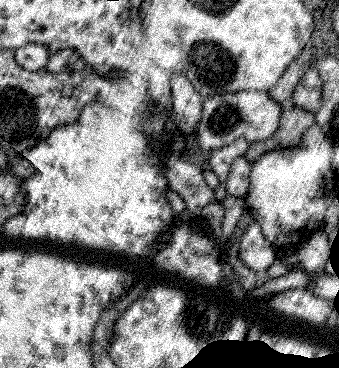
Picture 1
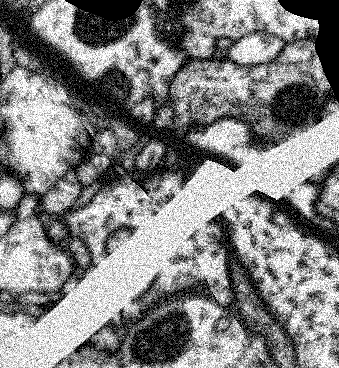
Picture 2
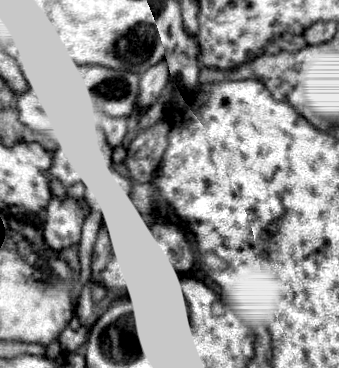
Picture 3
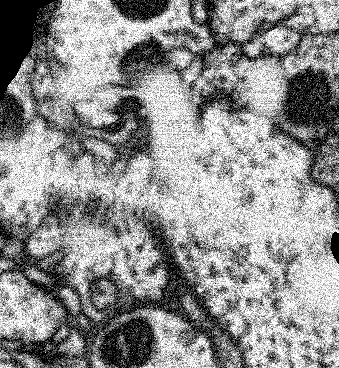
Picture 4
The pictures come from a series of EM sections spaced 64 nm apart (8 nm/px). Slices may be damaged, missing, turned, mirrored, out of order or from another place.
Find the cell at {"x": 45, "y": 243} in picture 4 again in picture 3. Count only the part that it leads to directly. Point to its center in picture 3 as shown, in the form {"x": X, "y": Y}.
{"x": 65, "y": 217}

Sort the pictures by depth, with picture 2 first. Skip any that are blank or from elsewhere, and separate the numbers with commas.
2, 4, 1, 3

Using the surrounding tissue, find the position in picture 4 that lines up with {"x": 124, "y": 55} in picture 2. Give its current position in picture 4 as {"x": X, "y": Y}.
{"x": 164, "y": 28}

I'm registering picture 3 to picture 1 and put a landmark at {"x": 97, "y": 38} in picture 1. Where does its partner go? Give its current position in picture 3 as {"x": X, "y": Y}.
{"x": 244, "y": 25}

